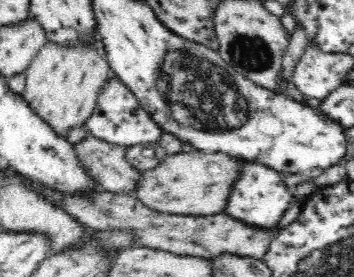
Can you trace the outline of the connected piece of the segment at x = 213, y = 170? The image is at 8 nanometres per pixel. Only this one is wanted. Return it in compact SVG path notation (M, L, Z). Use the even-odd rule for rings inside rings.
M200 150L167 154L162 161L146 171L140 171L133 195L143 206L170 215L204 216L224 212L230 187L240 175L239 158Z

